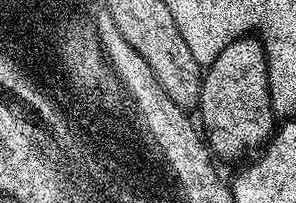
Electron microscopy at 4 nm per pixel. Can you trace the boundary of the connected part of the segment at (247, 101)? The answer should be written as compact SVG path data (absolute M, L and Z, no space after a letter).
M248 35L237 38L233 43L229 43L229 47L225 47L225 51L221 51L221 55L214 63L206 66L197 113L203 116L201 129L216 158L243 157L250 149L258 150L270 141L271 135L277 127L277 114L271 105L267 56L258 36Z

